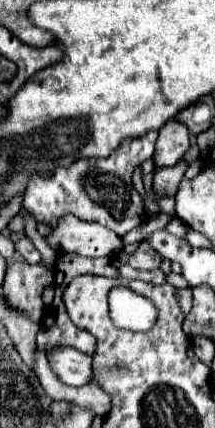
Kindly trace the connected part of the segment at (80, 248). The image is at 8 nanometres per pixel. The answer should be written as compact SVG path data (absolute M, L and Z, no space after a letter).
M71 214L61 218L59 226L55 226L55 230L45 238L53 250L77 252L79 256L89 258L111 256L123 250L121 238L115 232L93 222L83 222Z

